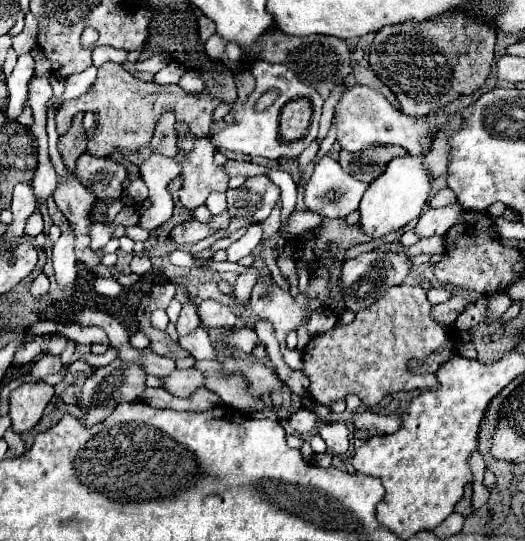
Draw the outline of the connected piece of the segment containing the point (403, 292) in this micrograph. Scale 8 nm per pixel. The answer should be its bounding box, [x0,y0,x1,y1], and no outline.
[302,286,454,408]

